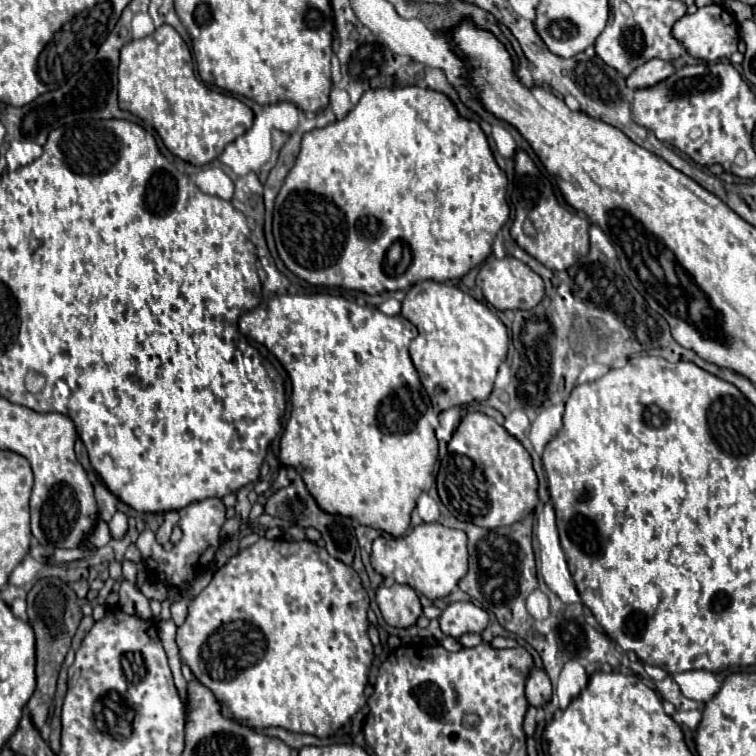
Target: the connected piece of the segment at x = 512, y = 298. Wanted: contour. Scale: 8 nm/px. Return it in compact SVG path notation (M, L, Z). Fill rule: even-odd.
M488 256L476 276L476 286L482 288L484 298L496 310L532 310L544 296L542 278L530 266L522 264L512 256L504 256L504 258Z

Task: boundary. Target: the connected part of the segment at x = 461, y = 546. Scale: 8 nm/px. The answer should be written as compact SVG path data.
M438 522L418 524L410 534L400 538L378 536L372 542L372 568L390 582L408 584L430 600L442 598L456 588L458 580L468 571L468 537L462 530L446 528Z

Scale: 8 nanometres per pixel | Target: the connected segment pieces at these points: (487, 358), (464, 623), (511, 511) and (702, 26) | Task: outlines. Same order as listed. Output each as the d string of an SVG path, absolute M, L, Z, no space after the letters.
M424 280L406 292L402 316L418 328L418 336L410 344L410 356L434 406L433 412L429 406L424 414L434 430L439 425L437 418L431 417L434 412L438 414L472 400L482 402L490 396L498 366L506 358L508 332L502 320L486 304L474 300L460 288Z
M454 602L444 608L440 614L440 630L446 636L460 638L468 632L482 632L488 624L486 610L478 608L472 602Z
M468 412L448 442L450 462L438 472L438 496L452 516L482 528L510 526L538 504L538 478L526 448L482 412Z
M718 4L698 8L696 14L686 14L674 24L674 36L684 44L688 54L694 58L706 60L706 62L716 62L720 58L728 58L738 50L738 22L730 16L730 12Z

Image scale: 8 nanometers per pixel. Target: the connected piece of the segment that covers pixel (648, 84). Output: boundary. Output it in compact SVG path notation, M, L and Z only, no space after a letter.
M650 60L642 66L638 66L632 76L626 80L630 90L642 90L642 88L652 88L660 84L662 80L670 78L676 72L676 68L670 62L664 60Z

